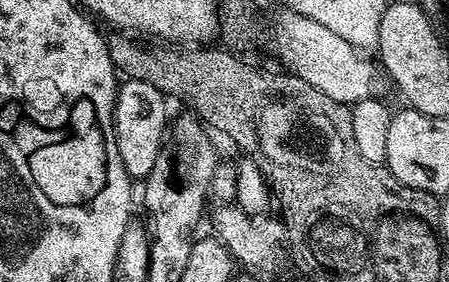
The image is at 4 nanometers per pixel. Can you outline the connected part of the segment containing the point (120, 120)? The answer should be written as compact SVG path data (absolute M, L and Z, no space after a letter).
M123 81L118 88L118 97L114 100L112 115L112 133L114 145L118 147L122 163L131 179L145 180L156 164L158 153L164 148L162 129L168 126L166 120L167 99L159 90L147 82Z

